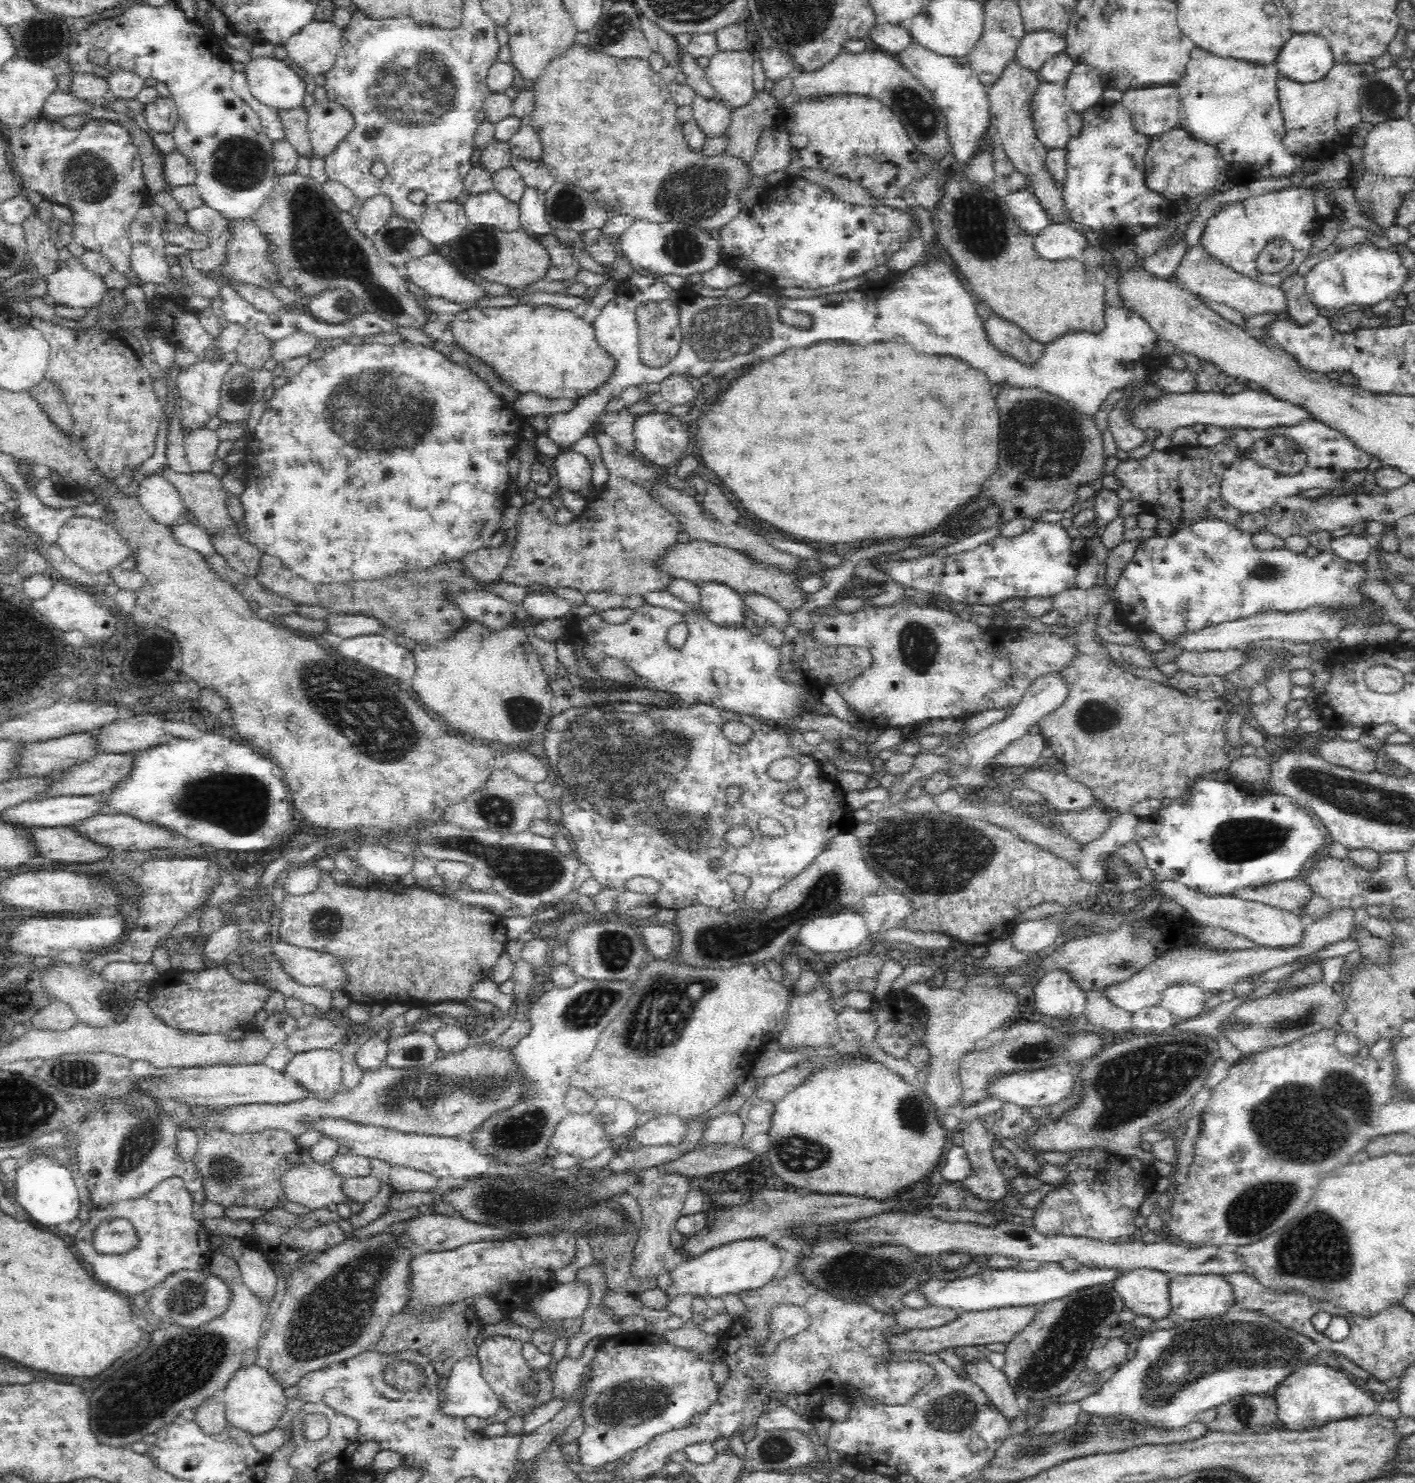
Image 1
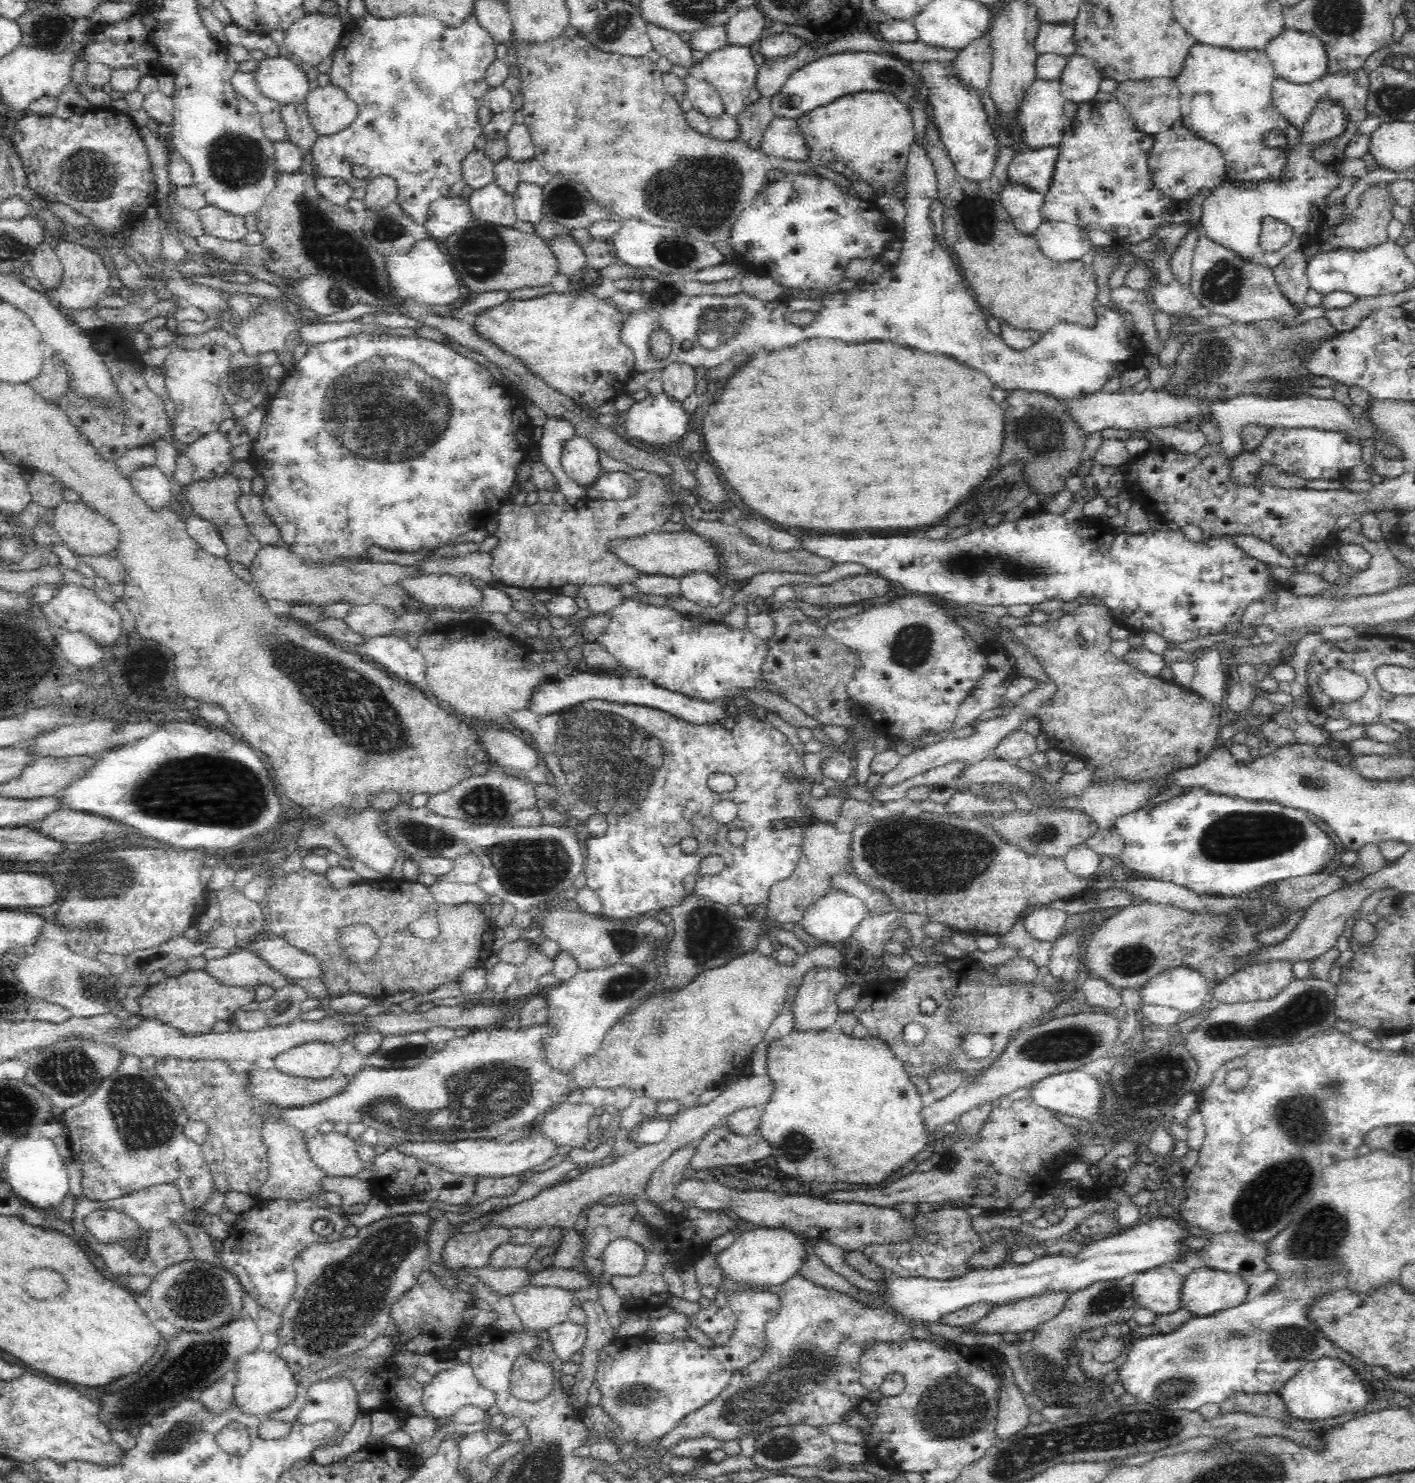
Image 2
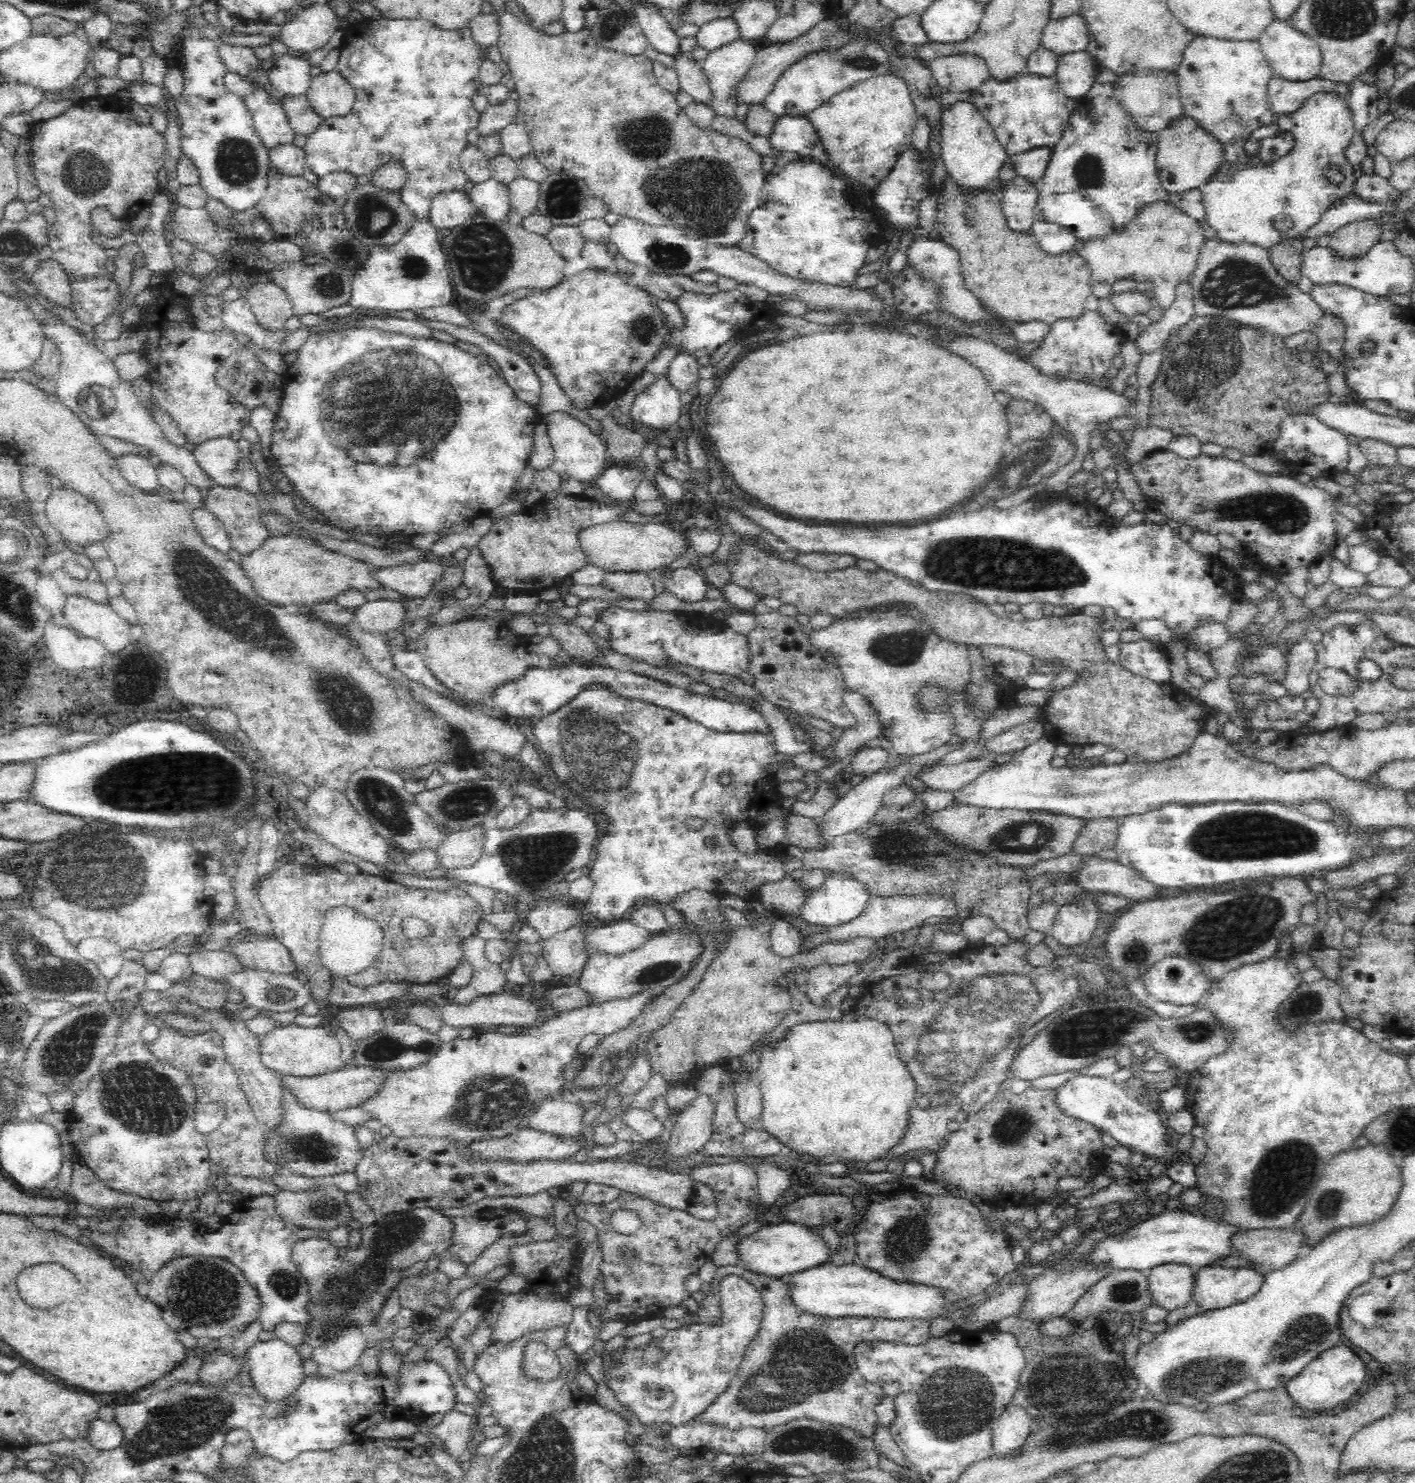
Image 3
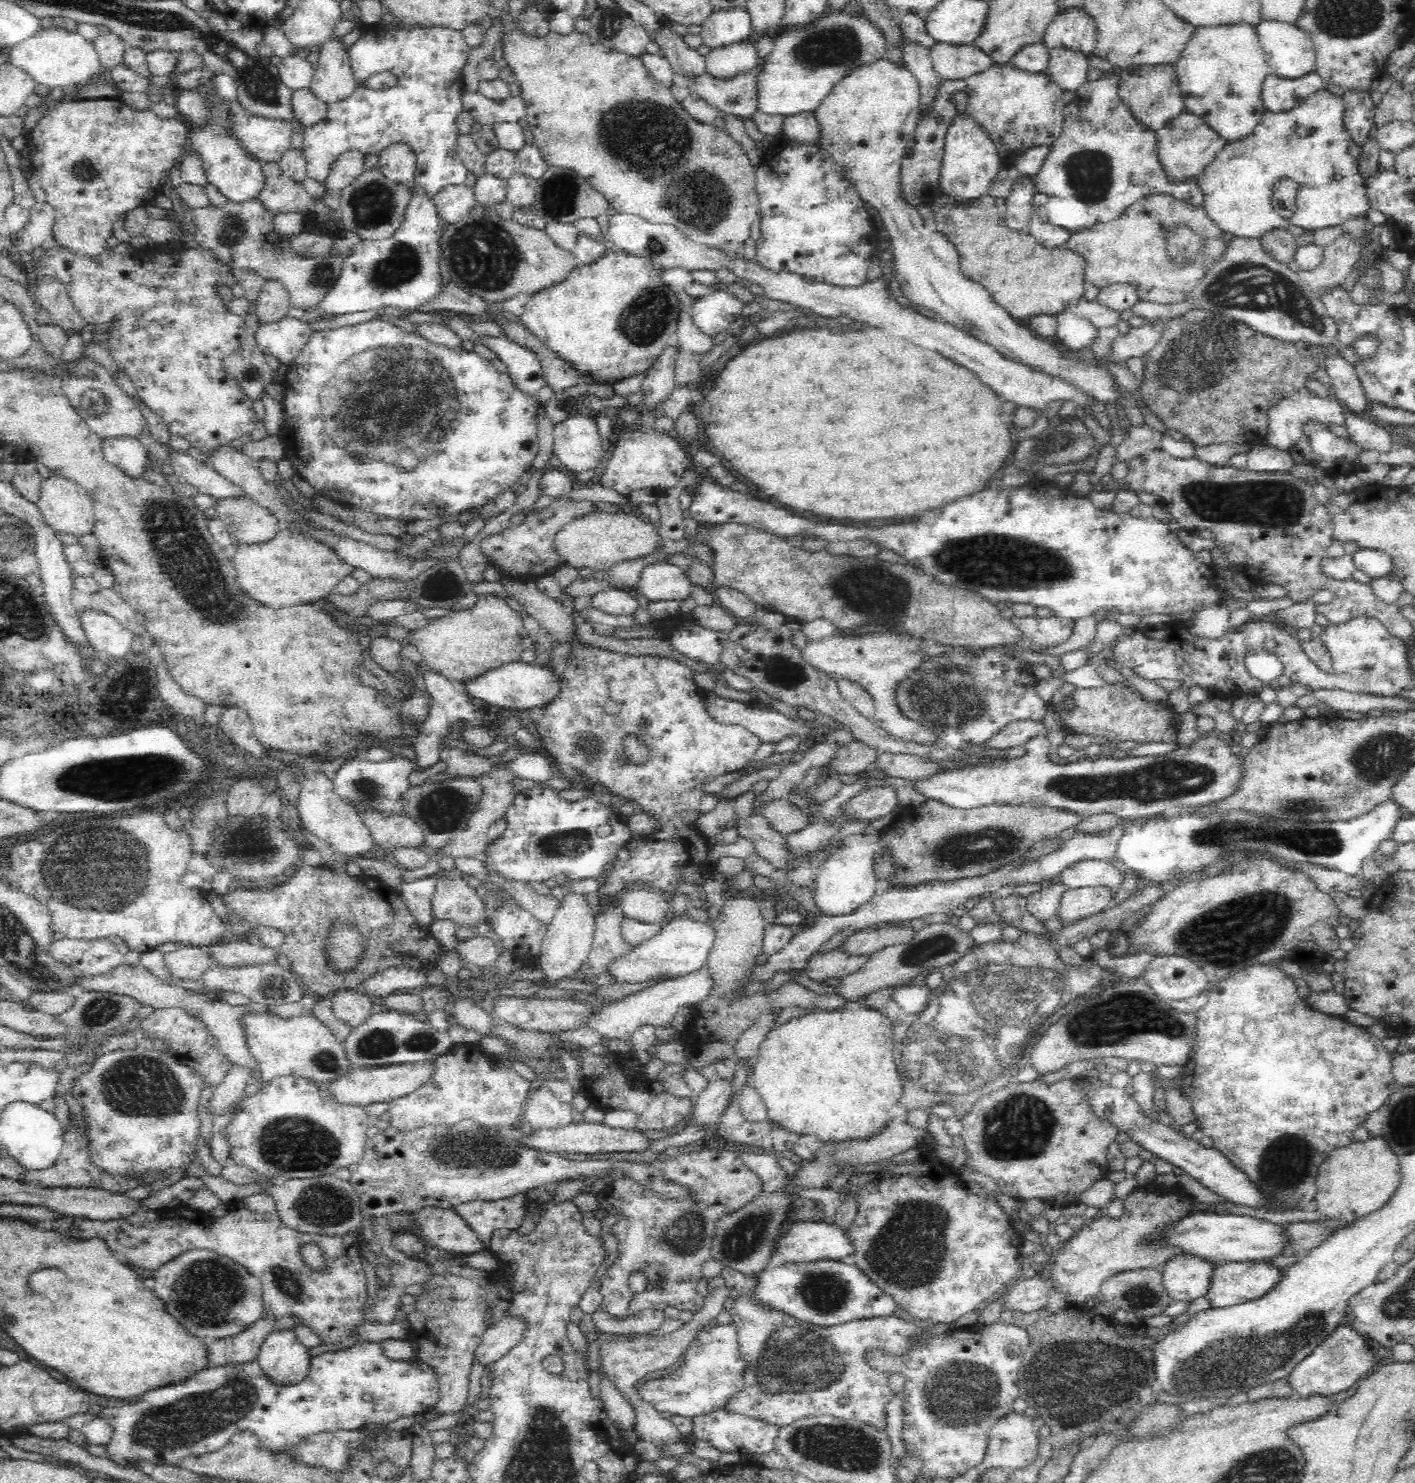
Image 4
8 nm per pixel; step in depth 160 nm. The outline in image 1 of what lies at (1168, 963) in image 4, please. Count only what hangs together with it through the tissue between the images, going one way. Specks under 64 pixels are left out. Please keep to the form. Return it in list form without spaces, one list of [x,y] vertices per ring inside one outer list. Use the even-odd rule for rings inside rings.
[[[1174,982],[1161,990],[1158,1004],[1170,1011],[1174,1019],[1183,1022],[1205,1012],[1209,993],[1190,982]]]

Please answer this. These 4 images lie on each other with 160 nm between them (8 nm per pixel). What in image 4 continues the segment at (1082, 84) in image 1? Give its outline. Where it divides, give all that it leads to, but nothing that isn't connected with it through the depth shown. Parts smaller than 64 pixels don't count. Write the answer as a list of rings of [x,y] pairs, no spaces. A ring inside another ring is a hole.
[[[1068,47],[1048,49],[1046,76],[1062,90],[1075,91],[1087,81],[1088,55]]]

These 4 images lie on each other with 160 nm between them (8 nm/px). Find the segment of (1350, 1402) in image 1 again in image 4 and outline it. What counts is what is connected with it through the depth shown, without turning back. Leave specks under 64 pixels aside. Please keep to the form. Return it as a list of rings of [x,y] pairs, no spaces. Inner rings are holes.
[[[1338,1324],[1292,1369],[1288,1378],[1290,1387],[1297,1396],[1331,1396],[1350,1389],[1358,1379],[1365,1377],[1375,1367],[1374,1352],[1365,1336],[1358,1333],[1352,1325]]]

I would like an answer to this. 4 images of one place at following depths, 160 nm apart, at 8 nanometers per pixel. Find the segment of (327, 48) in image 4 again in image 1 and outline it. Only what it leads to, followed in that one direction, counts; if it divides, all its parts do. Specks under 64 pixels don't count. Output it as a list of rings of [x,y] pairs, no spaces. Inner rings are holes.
[[[334,100],[308,104],[307,119],[308,136],[318,158],[324,158],[354,128],[352,111]]]

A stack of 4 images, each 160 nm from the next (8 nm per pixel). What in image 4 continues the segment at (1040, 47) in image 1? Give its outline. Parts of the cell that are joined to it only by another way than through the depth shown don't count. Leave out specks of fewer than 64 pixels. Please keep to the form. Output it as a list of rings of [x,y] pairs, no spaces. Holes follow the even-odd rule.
[[[1068,8],[1061,11],[1054,18],[1044,34],[1043,42],[1050,47],[1068,47],[1070,50],[1080,51],[1086,55],[1092,54],[1096,44],[1097,30],[1096,21],[1087,14],[1083,8]]]

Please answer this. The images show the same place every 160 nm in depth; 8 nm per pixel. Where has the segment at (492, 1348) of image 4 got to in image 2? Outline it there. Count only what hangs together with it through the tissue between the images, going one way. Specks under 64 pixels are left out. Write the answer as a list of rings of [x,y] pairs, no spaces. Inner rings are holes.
[[[528,1284],[518,1288],[510,1298],[512,1306],[514,1306],[514,1314],[518,1316],[518,1320],[522,1322],[522,1326],[526,1330],[548,1330],[548,1328],[564,1322],[568,1318],[570,1309],[576,1306],[571,1299],[571,1291],[558,1287]]]

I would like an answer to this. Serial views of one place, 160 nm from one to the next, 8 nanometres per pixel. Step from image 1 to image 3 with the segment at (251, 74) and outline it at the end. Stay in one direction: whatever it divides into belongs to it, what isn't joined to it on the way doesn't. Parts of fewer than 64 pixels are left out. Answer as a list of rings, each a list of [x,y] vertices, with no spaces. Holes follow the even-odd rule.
[[[282,55],[273,59],[269,76],[272,85],[284,96],[300,96],[311,86],[310,68],[308,60]]]

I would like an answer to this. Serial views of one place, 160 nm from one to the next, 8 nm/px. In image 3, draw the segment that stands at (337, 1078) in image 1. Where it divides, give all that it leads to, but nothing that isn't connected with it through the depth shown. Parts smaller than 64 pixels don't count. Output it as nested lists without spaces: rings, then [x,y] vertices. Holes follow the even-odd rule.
[[[288,1023],[274,1026],[270,1032],[260,1036],[258,1041],[262,1065],[280,1076],[310,1078],[345,1067],[346,1061],[342,1057],[340,1043],[331,1028],[304,1027]]]

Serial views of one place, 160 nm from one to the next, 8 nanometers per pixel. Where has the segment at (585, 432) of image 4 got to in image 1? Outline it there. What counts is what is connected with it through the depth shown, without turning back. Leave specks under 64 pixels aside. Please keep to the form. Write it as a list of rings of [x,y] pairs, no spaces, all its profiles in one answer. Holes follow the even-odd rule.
[[[568,450],[556,456],[553,462],[560,487],[586,493],[591,489],[592,470],[588,458],[576,450]]]

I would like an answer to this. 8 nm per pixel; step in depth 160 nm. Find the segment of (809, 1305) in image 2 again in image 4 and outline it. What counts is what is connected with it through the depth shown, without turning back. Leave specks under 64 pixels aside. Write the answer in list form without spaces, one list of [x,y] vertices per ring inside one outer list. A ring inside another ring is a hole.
[[[723,1267],[721,1270],[724,1286],[728,1288],[728,1300],[724,1300],[723,1309],[729,1308],[733,1325],[736,1327],[737,1343],[742,1358],[746,1360],[744,1372],[745,1388],[736,1394],[726,1408],[749,1418],[760,1418],[768,1425],[778,1428],[789,1426],[807,1417],[831,1415],[843,1420],[860,1420],[885,1430],[886,1405],[894,1398],[894,1392],[888,1386],[888,1374],[880,1372],[872,1363],[868,1363],[870,1352],[879,1352],[882,1356],[904,1356],[911,1347],[912,1338],[926,1332],[927,1328],[904,1321],[898,1316],[872,1317],[847,1322],[846,1325],[832,1326],[830,1329],[805,1324],[775,1310],[762,1310],[749,1301],[751,1290],[755,1285],[754,1275],[745,1276],[741,1272]],[[840,1392],[850,1396],[850,1404],[840,1408],[836,1398]]]

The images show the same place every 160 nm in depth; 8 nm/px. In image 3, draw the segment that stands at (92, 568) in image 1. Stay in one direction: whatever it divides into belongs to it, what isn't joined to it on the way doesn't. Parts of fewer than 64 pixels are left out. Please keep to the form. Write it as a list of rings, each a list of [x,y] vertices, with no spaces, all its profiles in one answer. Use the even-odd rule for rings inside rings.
[[[52,489],[44,513],[51,528],[67,542],[86,547],[108,535],[99,507],[76,490]]]

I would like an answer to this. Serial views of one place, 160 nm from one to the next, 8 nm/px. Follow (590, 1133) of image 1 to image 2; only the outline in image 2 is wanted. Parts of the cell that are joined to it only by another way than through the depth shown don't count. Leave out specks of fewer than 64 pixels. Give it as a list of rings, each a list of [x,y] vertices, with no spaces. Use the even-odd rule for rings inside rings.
[[[559,1103],[556,1112],[537,1124],[560,1145],[582,1148],[586,1142],[586,1122],[593,1118],[594,1108],[590,1104],[572,1105]]]

